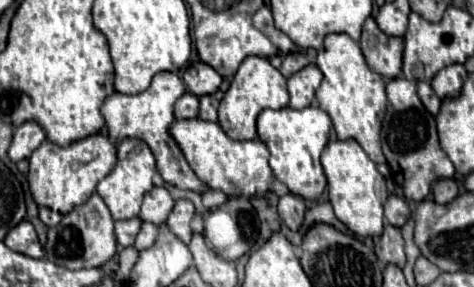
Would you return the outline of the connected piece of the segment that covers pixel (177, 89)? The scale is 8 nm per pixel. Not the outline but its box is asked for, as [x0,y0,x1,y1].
[100,72,206,194]

